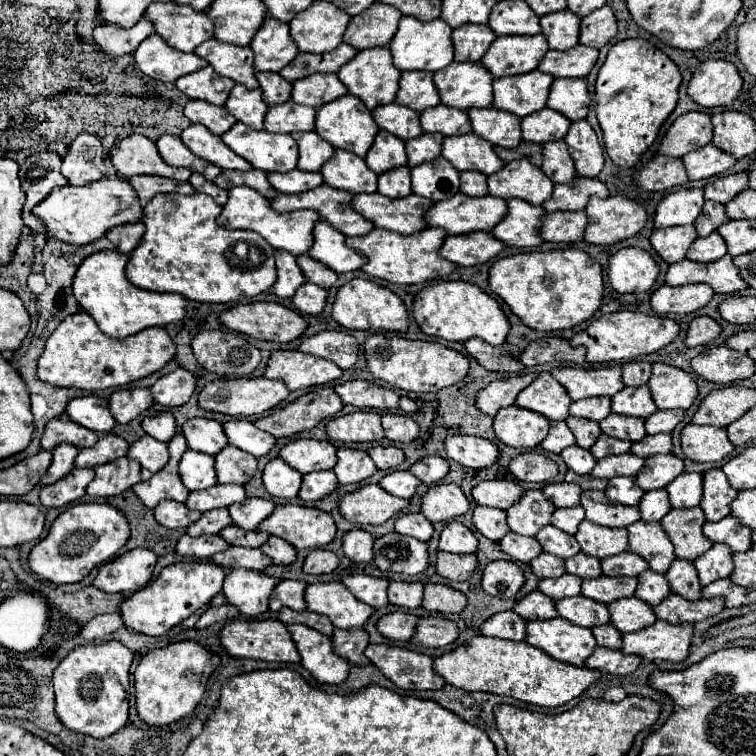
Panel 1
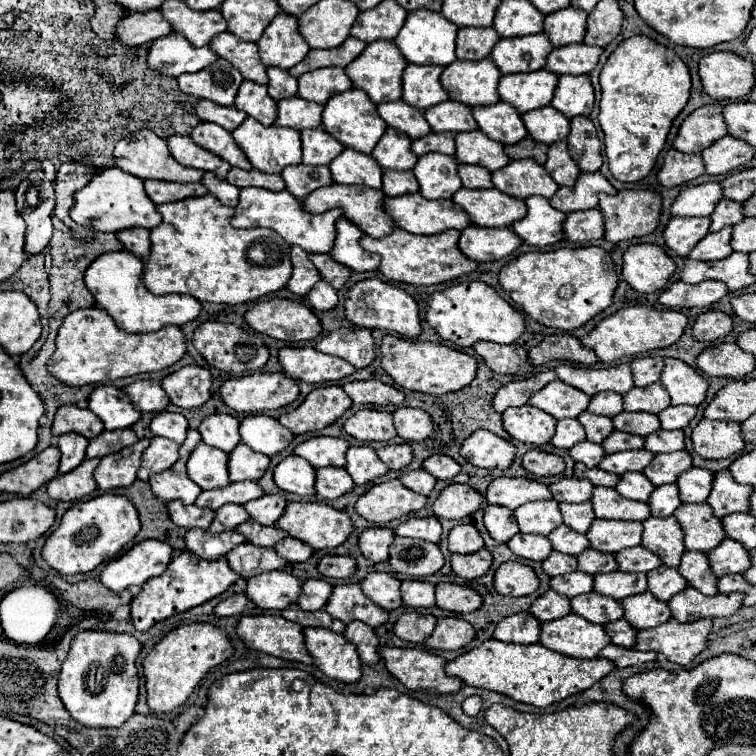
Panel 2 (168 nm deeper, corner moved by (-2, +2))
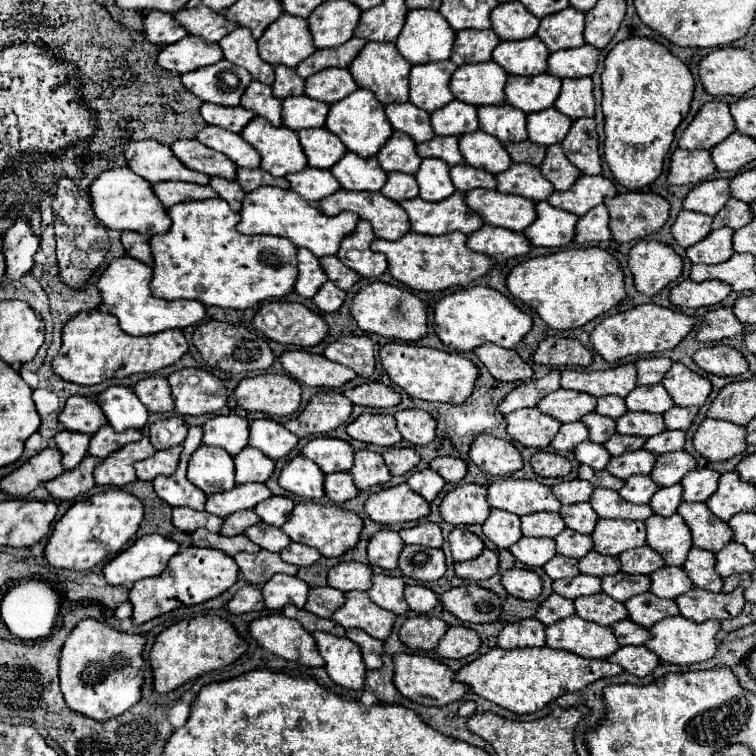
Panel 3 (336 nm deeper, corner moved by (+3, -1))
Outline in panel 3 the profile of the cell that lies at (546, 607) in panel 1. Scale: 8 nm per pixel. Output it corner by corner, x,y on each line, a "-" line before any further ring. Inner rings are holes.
552,593
536,611
536,619
544,625
552,625
570,615
574,615
574,601
556,593

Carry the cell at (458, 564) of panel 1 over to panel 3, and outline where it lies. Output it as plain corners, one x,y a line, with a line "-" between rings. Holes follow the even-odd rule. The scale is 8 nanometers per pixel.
484,549
478,557
474,557
472,561
462,561
462,563
454,563
454,571
458,577
462,579
472,579
472,581
482,581
482,579
490,579
496,571
498,571
498,557
494,551

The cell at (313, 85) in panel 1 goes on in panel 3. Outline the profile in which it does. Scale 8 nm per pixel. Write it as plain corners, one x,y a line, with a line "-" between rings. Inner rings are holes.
322,69
306,79
304,95
332,105
356,89
358,85
348,69

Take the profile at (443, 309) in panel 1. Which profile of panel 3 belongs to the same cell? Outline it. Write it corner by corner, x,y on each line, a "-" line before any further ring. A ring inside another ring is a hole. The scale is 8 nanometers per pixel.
468,287
442,297
434,309
434,331
450,351
472,351
484,343
512,349
528,331
532,319
520,311
506,295
490,287

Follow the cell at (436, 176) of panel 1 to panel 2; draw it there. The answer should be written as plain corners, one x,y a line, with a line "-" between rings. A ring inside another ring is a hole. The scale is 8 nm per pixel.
425,154
417,160
413,168
421,196
429,200
451,198
459,188
461,180
457,176
457,160
447,154

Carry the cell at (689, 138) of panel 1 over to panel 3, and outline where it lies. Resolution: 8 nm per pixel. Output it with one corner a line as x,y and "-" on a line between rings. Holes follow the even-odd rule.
710,101
702,105
692,123
684,129
680,149
712,149
734,131
734,119
724,101

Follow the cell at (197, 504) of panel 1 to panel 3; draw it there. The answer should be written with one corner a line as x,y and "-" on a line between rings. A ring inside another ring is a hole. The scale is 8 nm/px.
264,483
236,485
230,491
210,495
206,501
206,511
218,517
226,517
240,509
254,509
260,501
268,499
272,493

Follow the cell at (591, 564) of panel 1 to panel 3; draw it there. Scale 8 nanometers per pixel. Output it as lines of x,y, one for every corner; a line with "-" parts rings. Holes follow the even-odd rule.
596,551
586,553
578,561
578,565
580,565
580,573
588,573
594,577
604,577
604,575
612,575
612,573
620,571
616,557
606,557
606,555
600,555

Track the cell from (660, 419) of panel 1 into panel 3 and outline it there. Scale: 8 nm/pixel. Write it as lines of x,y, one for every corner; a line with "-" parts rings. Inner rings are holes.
672,407
670,411
664,413
664,425
666,429
686,431
692,425
696,413
698,413
698,407

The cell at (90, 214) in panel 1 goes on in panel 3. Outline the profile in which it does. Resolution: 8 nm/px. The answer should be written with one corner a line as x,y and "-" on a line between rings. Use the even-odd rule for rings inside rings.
128,167
104,171
90,185
90,191
92,191
92,213
106,229
136,231
148,237
168,231
170,221
166,217
166,209
160,203
160,199
152,195
152,185
142,177
138,177
134,171
130,171

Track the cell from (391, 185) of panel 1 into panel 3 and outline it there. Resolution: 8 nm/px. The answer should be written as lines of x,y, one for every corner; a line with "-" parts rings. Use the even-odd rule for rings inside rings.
388,173
386,185
380,189
380,193
388,199
394,199
394,201
414,199
414,197
418,197
418,183
416,183
414,175

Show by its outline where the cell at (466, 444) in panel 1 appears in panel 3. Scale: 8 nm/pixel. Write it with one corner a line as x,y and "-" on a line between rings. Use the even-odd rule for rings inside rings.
480,433
474,439
468,451
468,457
484,473
498,475
498,477
512,475
522,467
520,451
512,443
496,439
492,435
484,435
484,433

